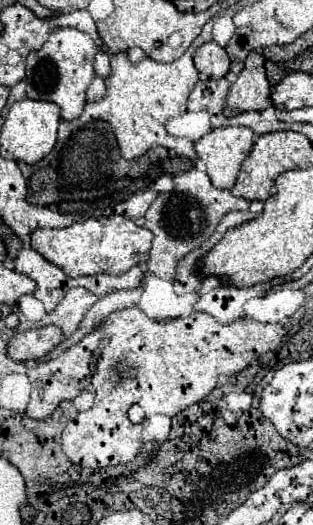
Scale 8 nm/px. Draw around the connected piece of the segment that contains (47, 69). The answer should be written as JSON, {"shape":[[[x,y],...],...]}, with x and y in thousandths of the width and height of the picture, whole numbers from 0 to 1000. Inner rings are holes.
{"shape":[[[185,53],[160,65],[128,95],[83,110],[83,183],[102,190],[153,190],[198,206],[204,229],[236,229],[262,217],[275,198],[275,168],[300,152],[294,114],[313,99],[307,80],[243,53]]]}

